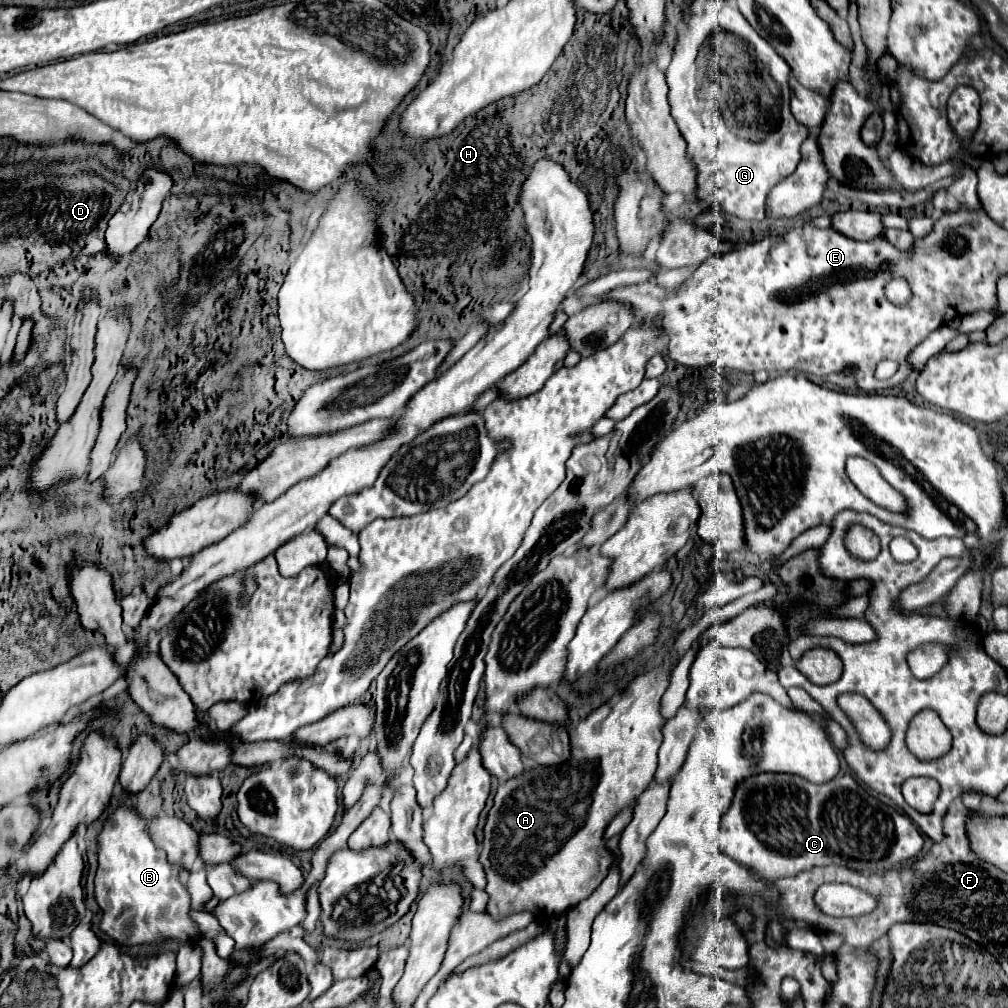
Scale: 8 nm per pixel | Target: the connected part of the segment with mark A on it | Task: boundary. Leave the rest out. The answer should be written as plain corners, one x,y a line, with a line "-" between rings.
658,667
636,677
624,693
614,695
572,729
568,761
554,767
526,769
522,775
512,777
498,787
486,819
484,843
478,859
486,873
486,913
494,921
524,911
534,915
538,915
538,911
546,915
568,911
590,897
608,875
612,855
606,851
602,835
618,811
636,807
638,797
654,779
658,765
656,753
662,743
660,697
668,687
668,679
668,673
660,673

